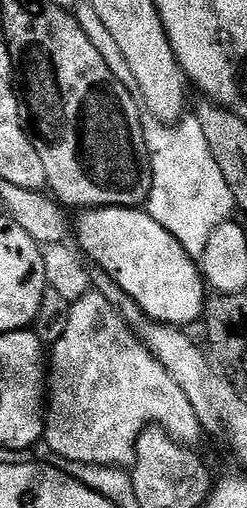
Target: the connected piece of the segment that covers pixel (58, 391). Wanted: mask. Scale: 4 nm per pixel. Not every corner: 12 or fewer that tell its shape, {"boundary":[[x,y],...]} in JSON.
{"boundary":[[87,291],[48,353],[44,445],[126,467],[204,422],[115,304]]}

